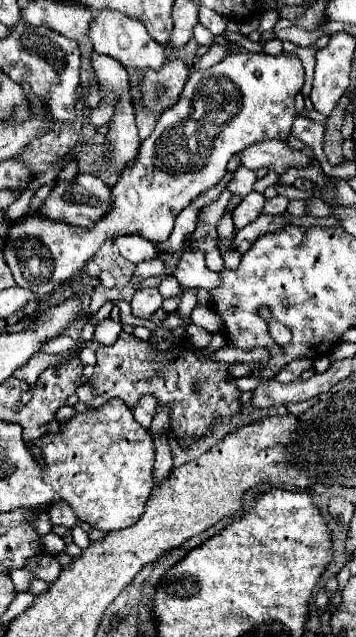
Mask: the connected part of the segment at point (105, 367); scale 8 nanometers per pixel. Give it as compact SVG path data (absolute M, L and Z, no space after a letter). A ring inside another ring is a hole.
M122 331L114 345L100 345L96 349L98 361L94 375L88 379L88 383L78 387L76 395L92 409L102 407L110 399L122 399L132 409L140 403L140 397L152 395L156 397L158 407L170 407L168 431L184 449L188 449L194 441L204 437L216 419L226 419L242 409L242 391L232 381L230 365L212 361L212 353L212 347L198 349L188 339L182 339L168 351L160 351L148 341L140 341L132 333ZM194 385L198 385L198 391ZM92 391L96 395L92 395Z

